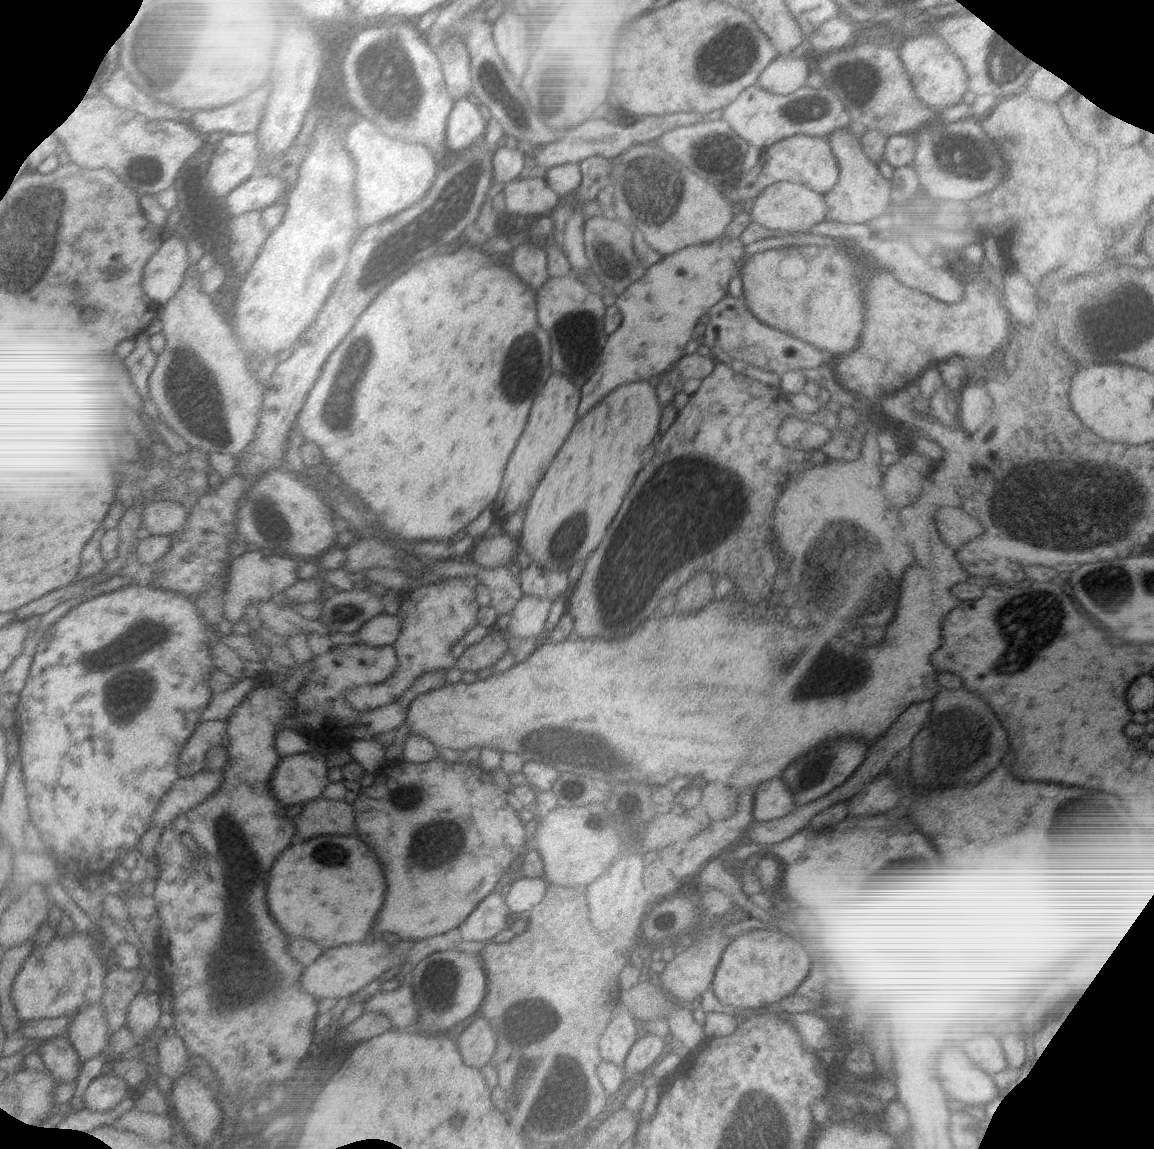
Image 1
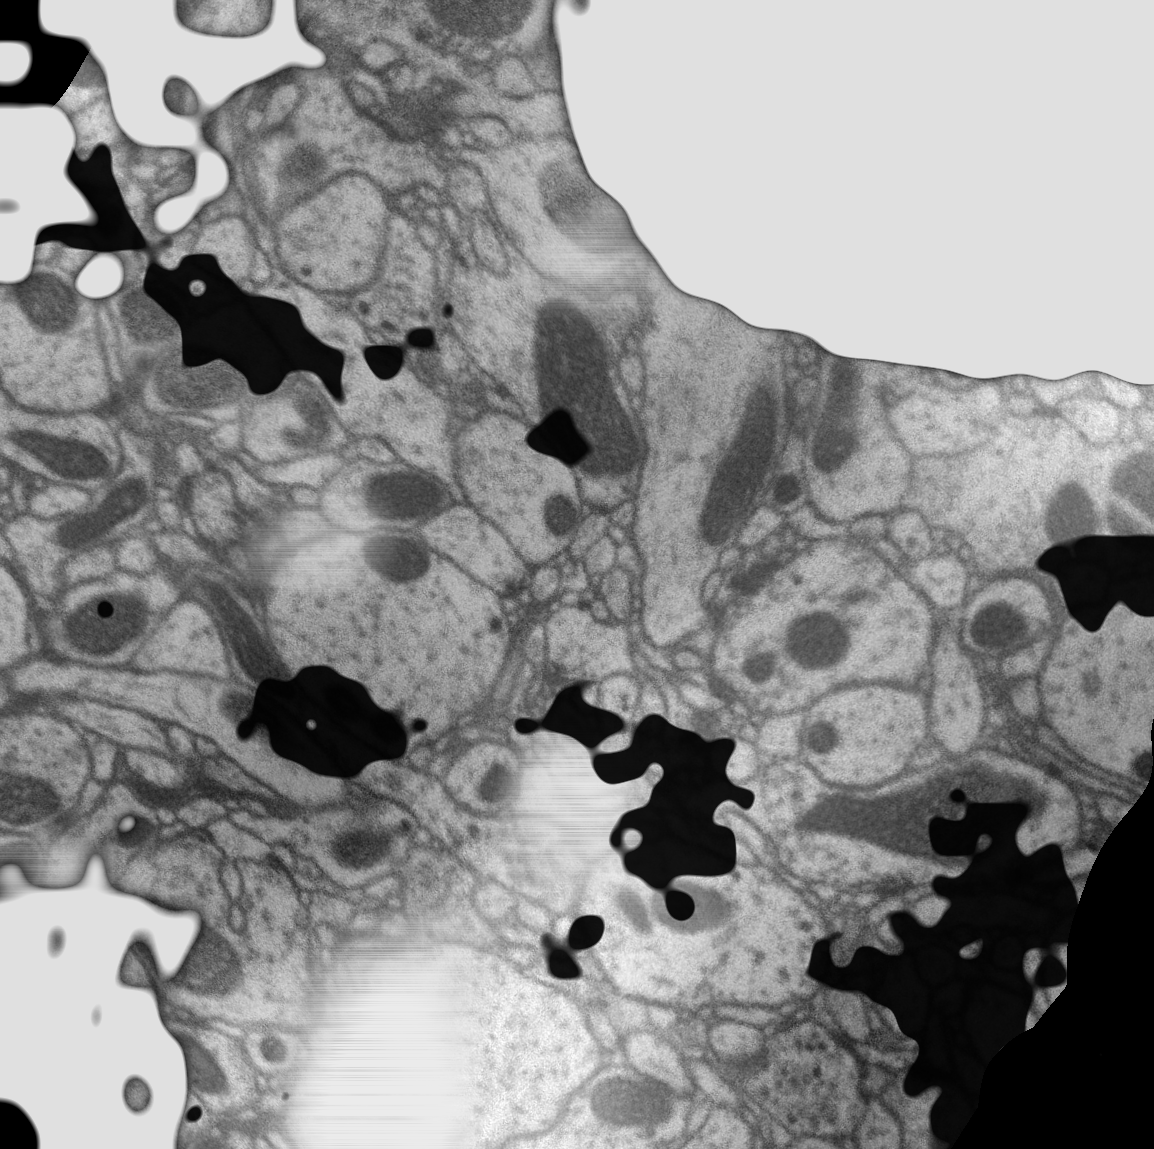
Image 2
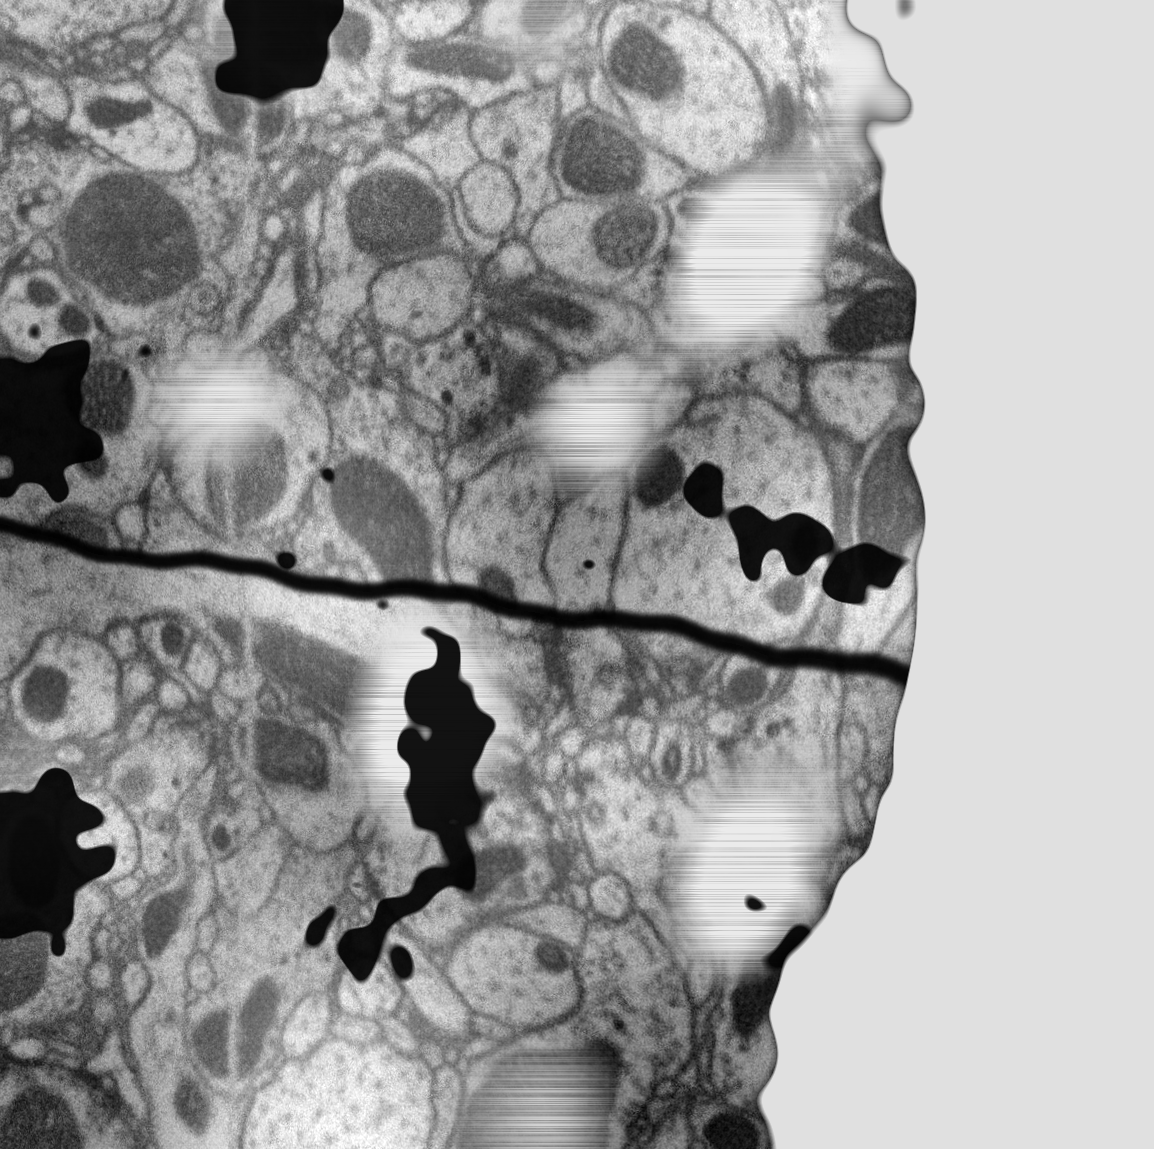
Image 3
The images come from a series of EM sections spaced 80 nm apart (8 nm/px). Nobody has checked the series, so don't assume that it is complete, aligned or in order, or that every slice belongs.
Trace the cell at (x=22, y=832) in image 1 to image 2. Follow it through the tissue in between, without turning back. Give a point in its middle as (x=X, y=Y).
(x=761, y=1018)

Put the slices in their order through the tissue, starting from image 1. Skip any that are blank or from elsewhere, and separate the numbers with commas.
1, 2, 3

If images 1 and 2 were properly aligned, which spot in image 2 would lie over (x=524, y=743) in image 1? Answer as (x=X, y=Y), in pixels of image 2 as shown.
(x=715, y=552)

